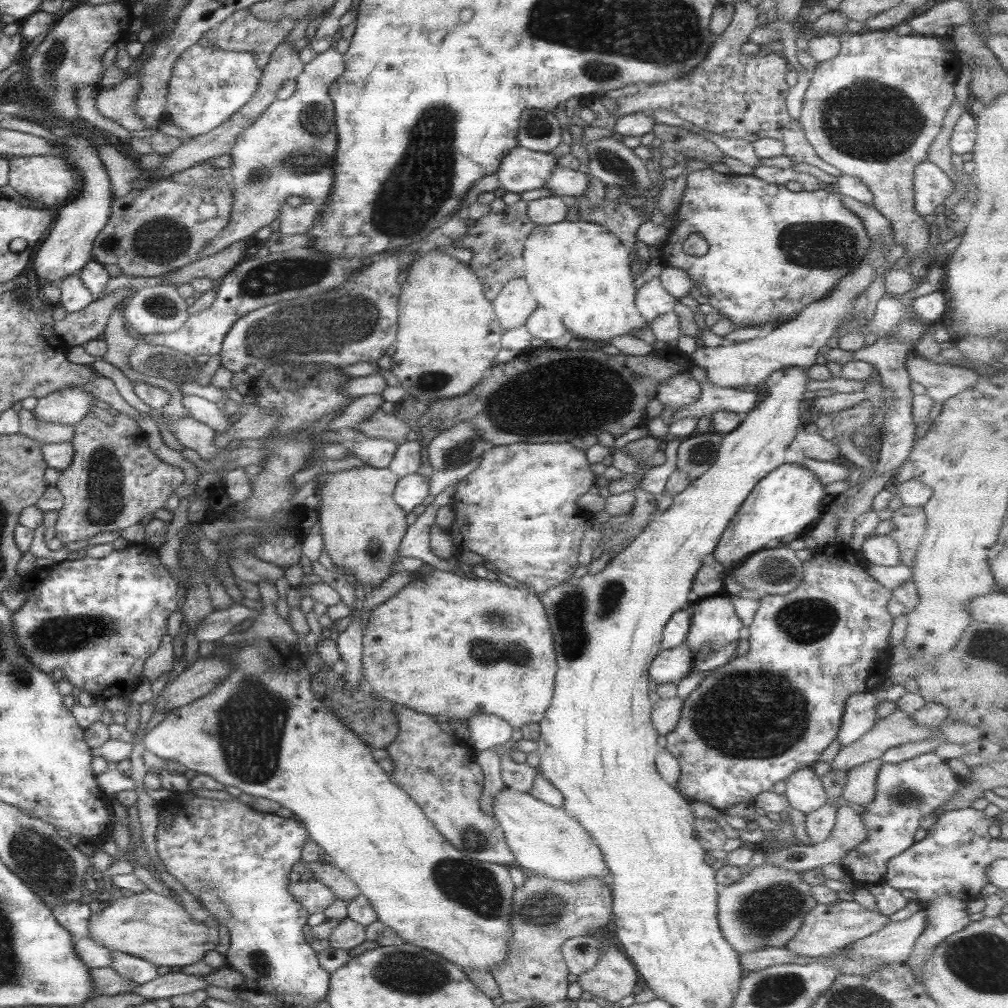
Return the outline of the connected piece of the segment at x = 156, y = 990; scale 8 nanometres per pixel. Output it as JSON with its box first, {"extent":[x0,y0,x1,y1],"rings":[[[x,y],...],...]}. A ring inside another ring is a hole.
{"extent":[130,971,207,1001],"rings":[[[173,971],[131,988],[130,993],[145,1001],[155,1001],[157,998],[168,999],[171,996],[187,994],[194,990],[204,990],[207,985],[204,977],[189,976]]]}

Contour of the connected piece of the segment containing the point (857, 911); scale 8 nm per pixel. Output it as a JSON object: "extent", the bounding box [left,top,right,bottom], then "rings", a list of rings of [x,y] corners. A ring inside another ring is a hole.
{"extent":[784,901,889,960],"rings":[[[840,901],[833,904],[816,905],[803,917],[803,923],[797,934],[784,944],[784,947],[796,956],[807,957],[810,960],[819,956],[828,956],[832,952],[840,950],[843,946],[852,944],[856,940],[873,934],[876,930],[889,922],[888,916],[879,911],[865,910],[855,901]]]}

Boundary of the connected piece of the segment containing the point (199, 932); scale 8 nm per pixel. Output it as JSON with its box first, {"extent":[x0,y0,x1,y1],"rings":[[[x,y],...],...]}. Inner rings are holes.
{"extent":[87,890,219,966],"rings":[[[149,890],[133,894],[128,897],[111,898],[110,904],[103,910],[93,908],[87,921],[88,936],[93,942],[108,948],[110,951],[119,951],[131,956],[146,960],[158,966],[189,966],[202,960],[203,956],[217,946],[219,936],[215,927],[205,926],[203,923],[191,919],[179,901],[173,897],[155,894]]]}

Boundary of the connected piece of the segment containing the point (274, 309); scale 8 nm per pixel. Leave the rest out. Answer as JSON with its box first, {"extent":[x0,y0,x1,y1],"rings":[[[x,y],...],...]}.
{"extent":[220,252,412,372],"rings":[[[405,252],[396,255],[375,255],[372,263],[362,266],[359,272],[352,274],[345,285],[317,295],[300,297],[289,301],[278,301],[245,313],[229,328],[223,337],[220,351],[220,367],[229,372],[239,372],[244,366],[251,364],[262,368],[271,363],[315,363],[344,367],[356,362],[375,362],[385,354],[396,337],[398,317],[397,296],[400,292],[397,284],[397,274],[407,269],[412,262],[412,253]]]}

